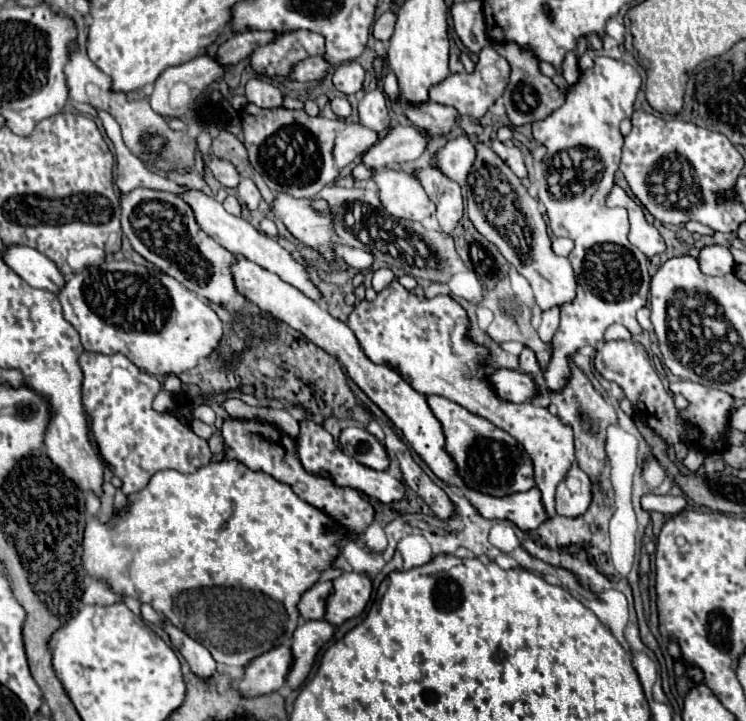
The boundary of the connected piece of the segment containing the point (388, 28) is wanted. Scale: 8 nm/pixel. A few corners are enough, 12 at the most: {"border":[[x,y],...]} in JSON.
{"border":[[396,12],[380,14],[374,38],[388,42],[396,24]]}

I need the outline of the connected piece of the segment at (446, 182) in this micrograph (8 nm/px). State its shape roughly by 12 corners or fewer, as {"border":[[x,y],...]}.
{"border":[[438,166],[414,170],[452,234],[462,218],[462,192]]}

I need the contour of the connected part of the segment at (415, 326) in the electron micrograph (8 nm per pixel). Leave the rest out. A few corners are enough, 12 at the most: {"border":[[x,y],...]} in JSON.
{"border":[[398,280],[348,326],[374,364],[512,434],[532,458],[548,518],[574,462],[572,428],[548,408],[502,404],[478,380],[450,296]]}

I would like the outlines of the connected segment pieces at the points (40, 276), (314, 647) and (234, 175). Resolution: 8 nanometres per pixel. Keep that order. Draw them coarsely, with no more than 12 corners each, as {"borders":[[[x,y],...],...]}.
{"borders":[[[4,246],[2,260],[32,288],[56,294],[56,264],[36,248]],[[308,620],[294,632],[286,686],[296,690],[318,650],[332,638],[326,620]],[[204,158],[210,170],[224,188],[236,188],[240,174],[228,160]]]}

